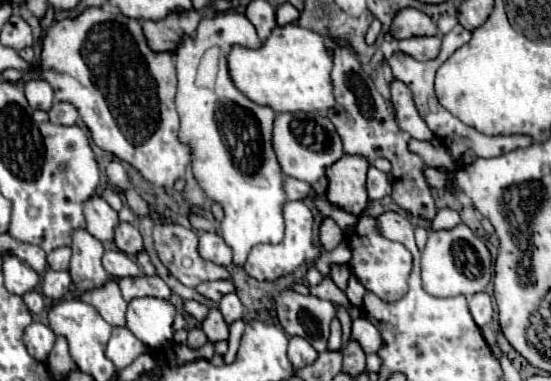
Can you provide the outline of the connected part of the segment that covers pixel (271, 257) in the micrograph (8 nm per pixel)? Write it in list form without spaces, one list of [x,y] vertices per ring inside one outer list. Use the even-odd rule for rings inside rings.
[[[288,201],[284,205],[284,219],[286,219],[286,235],[278,245],[256,245],[252,247],[248,261],[244,265],[246,273],[252,275],[258,281],[272,281],[280,275],[292,273],[296,267],[300,267],[304,261],[314,259],[318,255],[318,249],[312,245],[314,235],[314,215],[308,209],[304,201]]]

